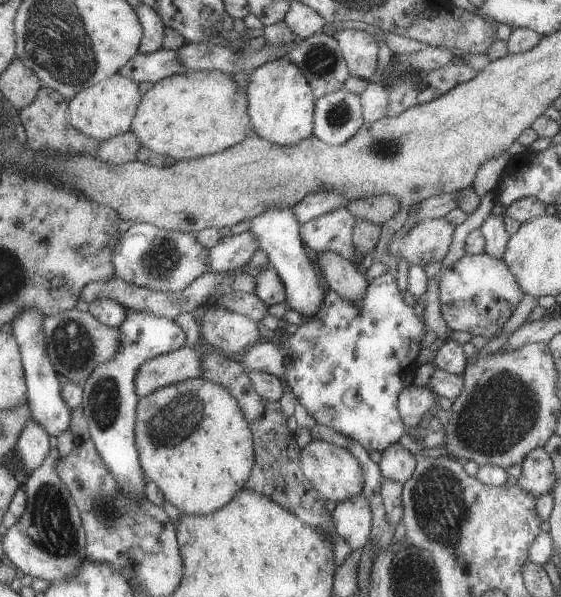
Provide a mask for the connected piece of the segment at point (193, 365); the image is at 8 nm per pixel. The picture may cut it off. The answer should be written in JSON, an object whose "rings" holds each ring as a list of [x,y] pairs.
{"rings":[[[187,347],[147,360],[135,378],[136,394],[145,397],[161,388],[202,377],[201,360],[199,349]]]}

